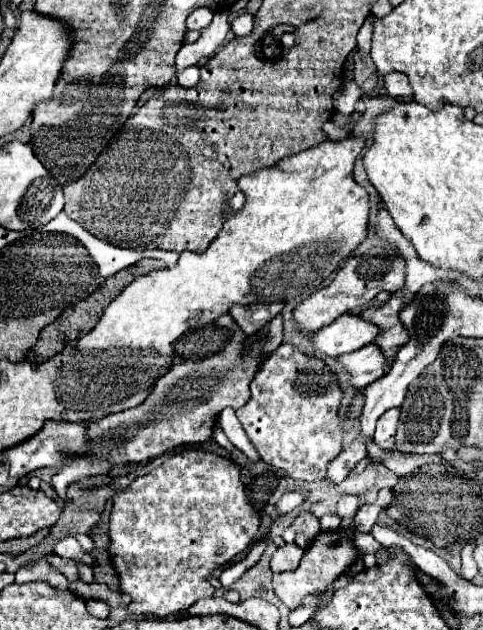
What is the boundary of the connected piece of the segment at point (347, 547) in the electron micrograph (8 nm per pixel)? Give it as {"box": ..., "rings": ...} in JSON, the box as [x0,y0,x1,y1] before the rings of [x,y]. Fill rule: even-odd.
{"box":[272,531,358,609],"rings":[[[344,531],[320,535],[320,539],[314,539],[314,543],[306,549],[306,555],[300,561],[300,567],[296,571],[276,573],[272,577],[272,589],[284,605],[288,605],[290,609],[296,609],[306,595],[318,591],[318,589],[332,587],[332,583],[350,567],[350,563],[354,561],[356,555],[358,555],[358,549]]]}

